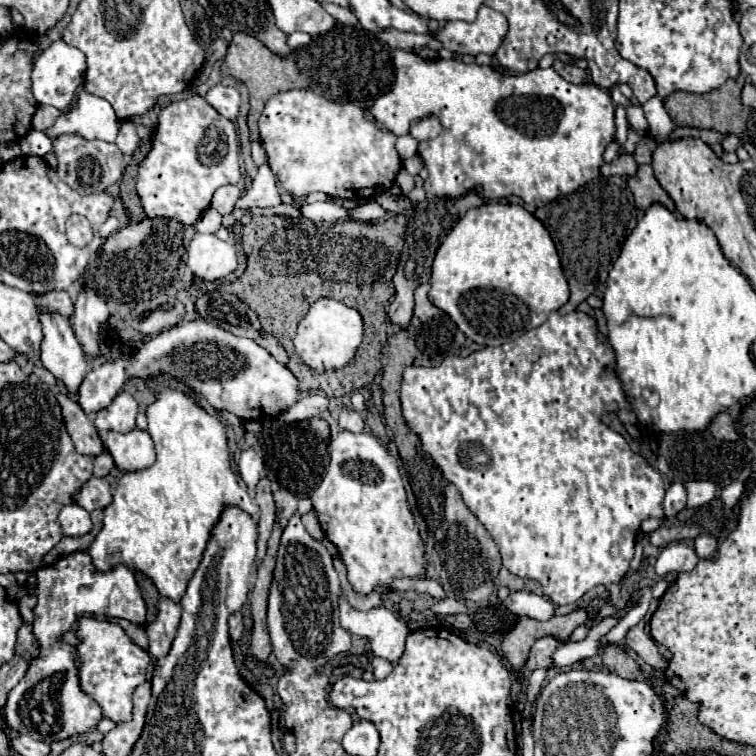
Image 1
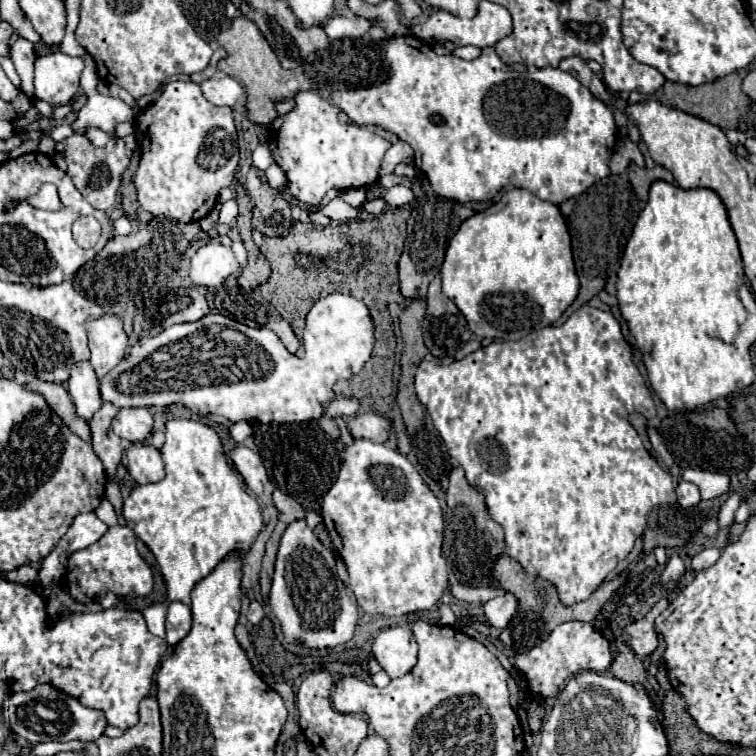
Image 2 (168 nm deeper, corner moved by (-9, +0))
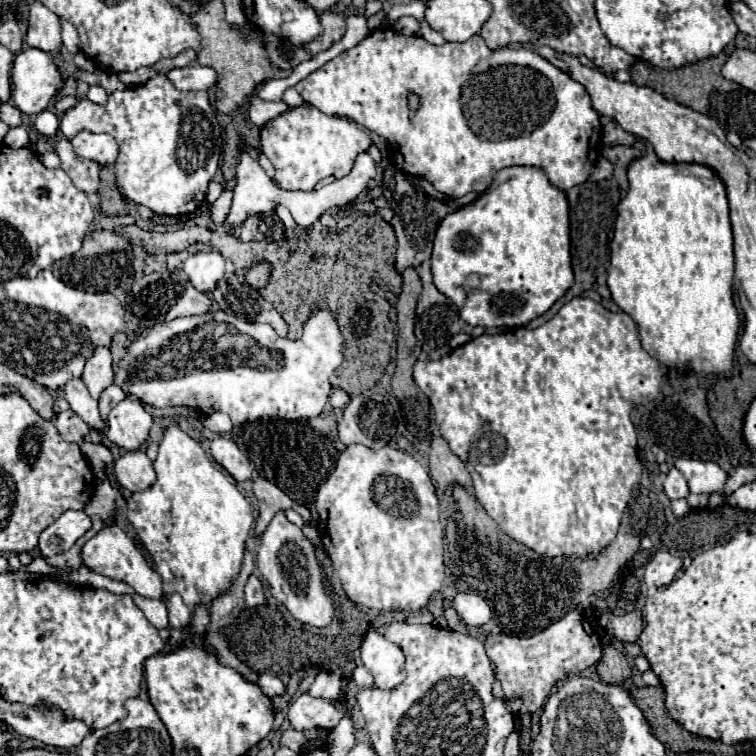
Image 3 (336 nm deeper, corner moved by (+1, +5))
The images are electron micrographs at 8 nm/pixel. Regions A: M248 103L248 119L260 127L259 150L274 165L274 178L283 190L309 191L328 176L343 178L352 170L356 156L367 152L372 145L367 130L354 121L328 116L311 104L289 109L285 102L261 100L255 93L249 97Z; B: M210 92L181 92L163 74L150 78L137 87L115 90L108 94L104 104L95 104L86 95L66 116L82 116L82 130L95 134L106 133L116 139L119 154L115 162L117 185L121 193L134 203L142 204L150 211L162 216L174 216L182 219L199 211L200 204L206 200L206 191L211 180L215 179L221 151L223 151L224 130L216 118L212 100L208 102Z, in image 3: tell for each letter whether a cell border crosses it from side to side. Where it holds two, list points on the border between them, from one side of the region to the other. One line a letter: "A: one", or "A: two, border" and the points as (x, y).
A: two, border (288, 108), (286, 111), (266, 121), (260, 127)
B: one

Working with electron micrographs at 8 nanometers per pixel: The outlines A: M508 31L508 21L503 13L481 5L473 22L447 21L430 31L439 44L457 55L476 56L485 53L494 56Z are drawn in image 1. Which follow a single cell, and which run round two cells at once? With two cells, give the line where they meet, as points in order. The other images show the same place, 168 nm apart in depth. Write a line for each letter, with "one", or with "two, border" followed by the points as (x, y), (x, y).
A: one

